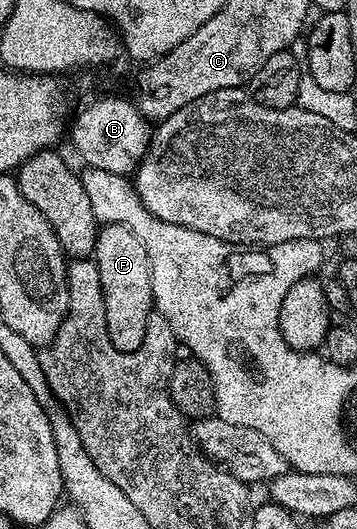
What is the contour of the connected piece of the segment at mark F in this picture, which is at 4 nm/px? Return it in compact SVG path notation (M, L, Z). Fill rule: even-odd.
M104 224L98 229L92 259L100 274L108 338L118 352L134 352L145 345L146 330L152 324L150 312L152 314L154 308L154 295L148 250L144 250L144 242L140 242L140 238L136 238L128 226Z

